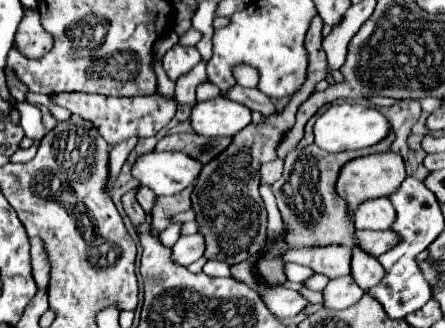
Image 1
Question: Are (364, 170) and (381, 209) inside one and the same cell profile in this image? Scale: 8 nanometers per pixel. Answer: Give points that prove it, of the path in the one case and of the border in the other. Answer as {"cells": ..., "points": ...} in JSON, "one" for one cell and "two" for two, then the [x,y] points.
{"cells":"two","points":[[352,214],[358,209],[358,206],[361,205],[361,203],[364,203],[365,201],[378,198],[389,198]]}

